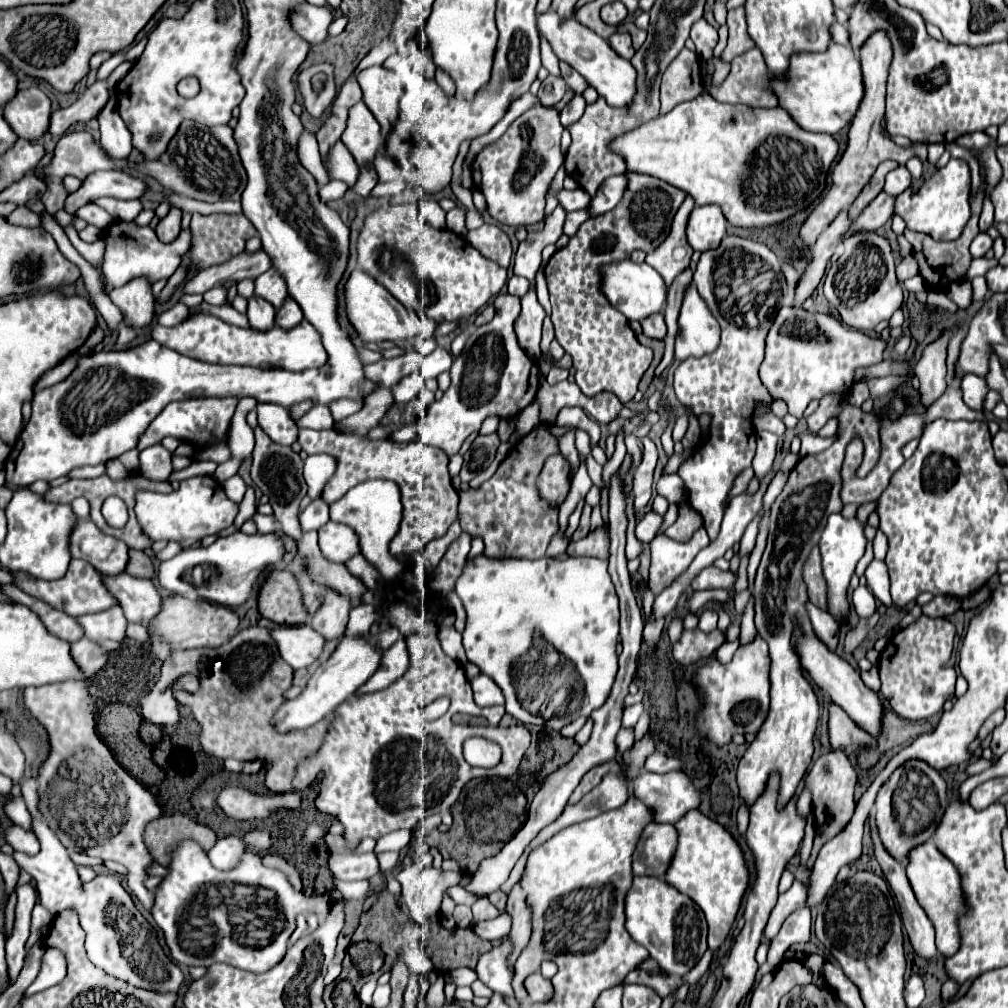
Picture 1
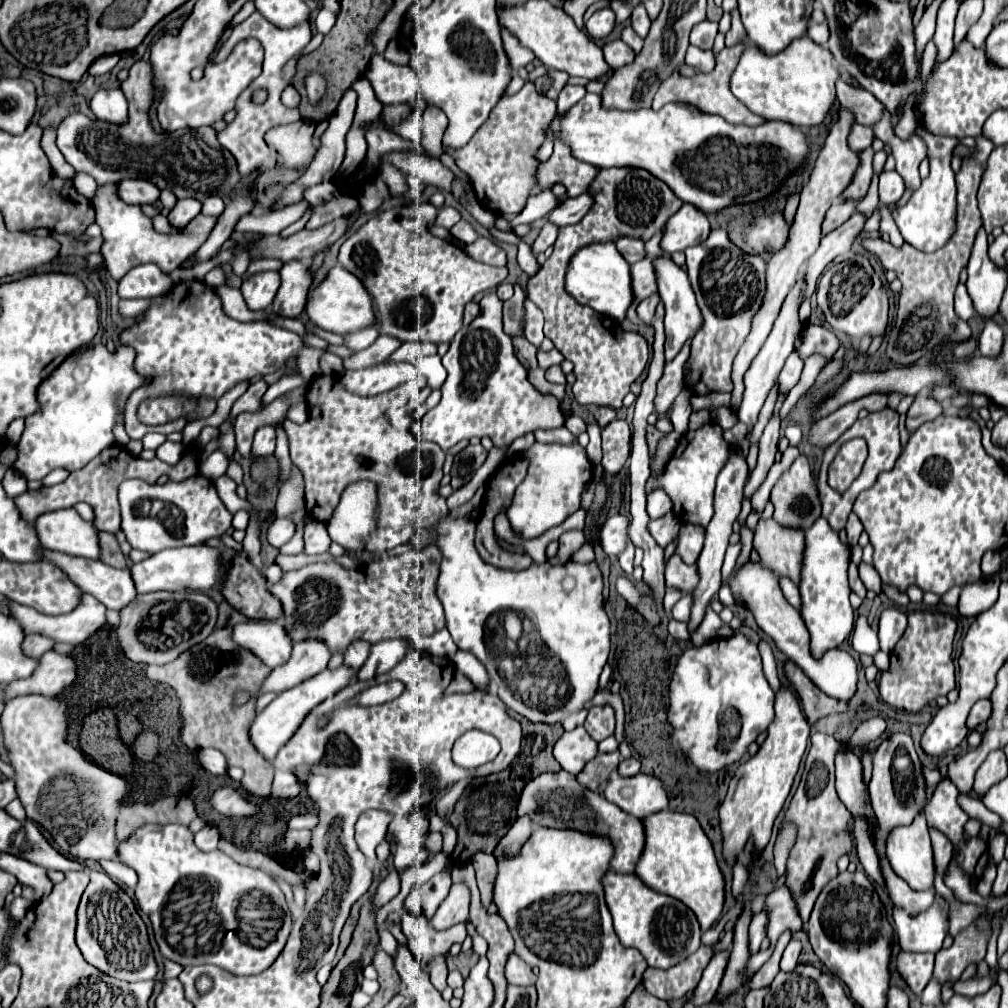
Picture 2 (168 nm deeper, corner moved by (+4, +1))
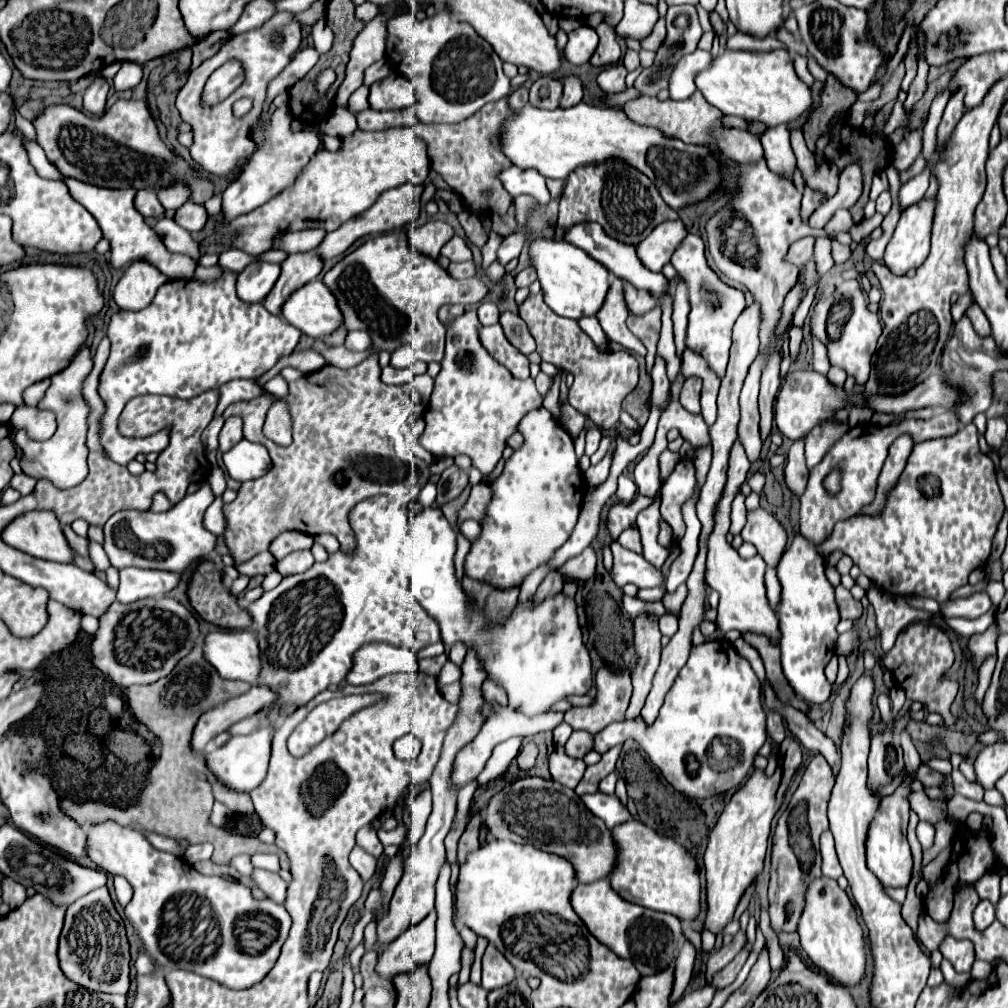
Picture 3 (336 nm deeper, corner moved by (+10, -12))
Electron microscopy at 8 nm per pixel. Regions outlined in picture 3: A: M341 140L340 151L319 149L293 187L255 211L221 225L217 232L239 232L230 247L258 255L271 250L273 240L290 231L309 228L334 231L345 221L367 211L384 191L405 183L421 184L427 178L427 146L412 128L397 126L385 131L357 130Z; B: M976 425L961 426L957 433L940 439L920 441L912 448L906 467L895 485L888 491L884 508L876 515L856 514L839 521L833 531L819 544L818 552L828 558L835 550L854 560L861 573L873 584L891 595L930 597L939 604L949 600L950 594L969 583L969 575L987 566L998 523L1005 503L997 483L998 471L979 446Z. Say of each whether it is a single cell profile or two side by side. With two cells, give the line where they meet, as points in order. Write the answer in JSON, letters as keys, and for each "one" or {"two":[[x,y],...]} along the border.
{"A":"one","B":"one"}

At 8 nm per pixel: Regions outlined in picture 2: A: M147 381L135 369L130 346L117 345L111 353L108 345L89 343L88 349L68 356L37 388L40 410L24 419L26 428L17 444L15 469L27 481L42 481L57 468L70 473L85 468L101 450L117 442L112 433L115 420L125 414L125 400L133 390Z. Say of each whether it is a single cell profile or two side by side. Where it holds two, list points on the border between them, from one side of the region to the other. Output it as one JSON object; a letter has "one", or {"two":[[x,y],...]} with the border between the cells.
{"A":"one"}

